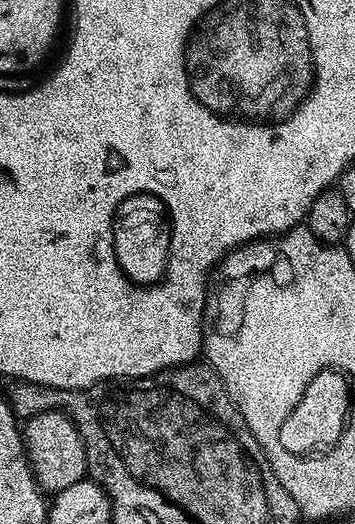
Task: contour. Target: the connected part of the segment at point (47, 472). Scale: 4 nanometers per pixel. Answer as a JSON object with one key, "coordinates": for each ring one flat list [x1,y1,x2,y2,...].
{"coordinates":[[47,410,35,414,23,423,22,433,24,448,28,451,28,463,32,465,32,474,36,477,41,491,55,496,62,492,62,488,70,488,70,484,85,481,88,461,84,441,78,428,64,411]]}

